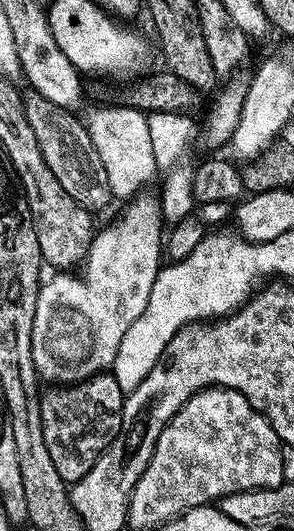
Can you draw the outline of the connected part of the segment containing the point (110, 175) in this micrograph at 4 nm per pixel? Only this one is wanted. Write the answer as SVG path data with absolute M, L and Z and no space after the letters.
M98 106L86 118L88 135L94 142L98 156L106 168L107 179L115 199L130 200L140 194L158 172L156 156L148 129L149 122L145 113L124 106Z

